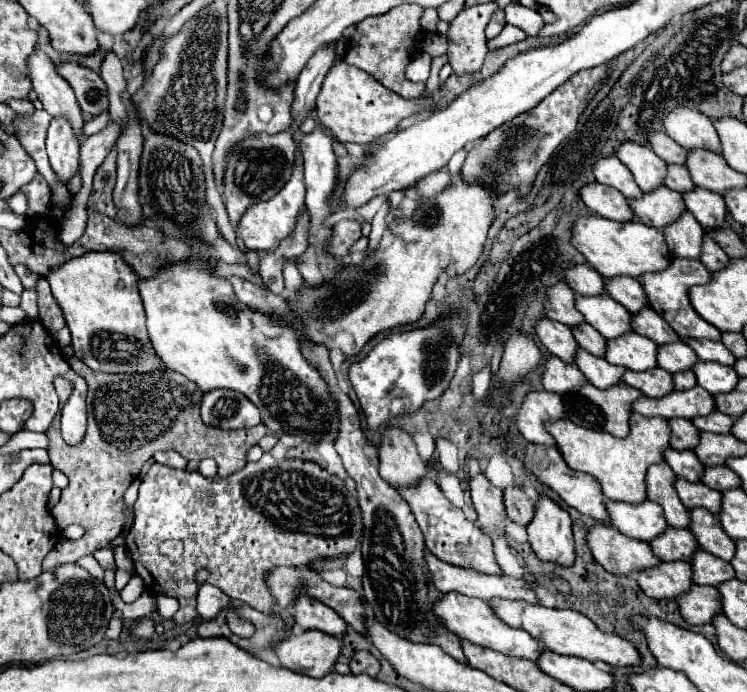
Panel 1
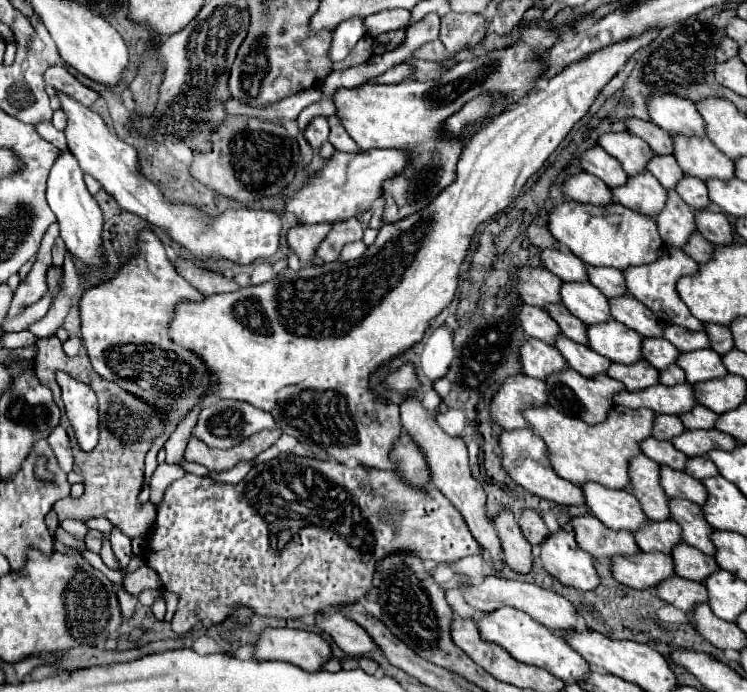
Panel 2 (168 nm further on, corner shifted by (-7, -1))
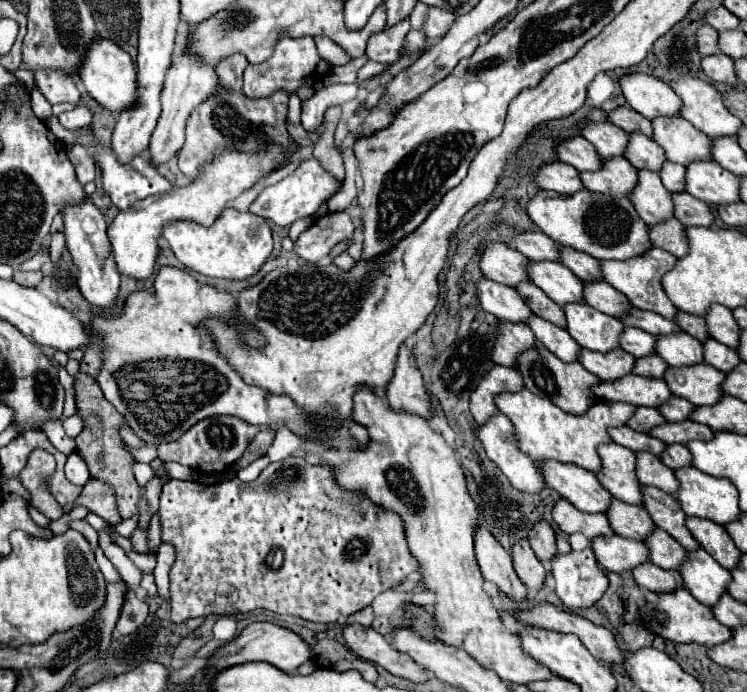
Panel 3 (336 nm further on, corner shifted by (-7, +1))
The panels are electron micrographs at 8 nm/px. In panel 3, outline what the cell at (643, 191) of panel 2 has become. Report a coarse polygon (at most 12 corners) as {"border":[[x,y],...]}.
{"border":[[625,157],[607,159],[597,173],[581,173],[593,193],[629,195],[639,169]]}

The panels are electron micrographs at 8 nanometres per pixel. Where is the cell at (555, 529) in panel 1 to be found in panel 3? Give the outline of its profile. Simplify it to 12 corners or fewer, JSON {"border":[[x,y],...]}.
{"border":[[591,547],[551,559],[557,597],[569,611],[609,587]]}

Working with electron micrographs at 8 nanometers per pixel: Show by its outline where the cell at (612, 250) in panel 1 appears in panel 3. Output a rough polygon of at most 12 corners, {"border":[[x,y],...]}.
{"border":[[539,191],[527,213],[599,261],[651,249],[627,197]]}

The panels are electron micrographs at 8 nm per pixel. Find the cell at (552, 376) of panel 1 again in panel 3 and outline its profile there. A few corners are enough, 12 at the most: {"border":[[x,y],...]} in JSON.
{"border":[[501,321],[493,361],[515,367],[539,347],[527,325]]}

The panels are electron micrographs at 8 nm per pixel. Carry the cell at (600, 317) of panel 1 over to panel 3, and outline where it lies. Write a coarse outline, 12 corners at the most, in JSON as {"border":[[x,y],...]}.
{"border":[[531,261],[529,277],[561,307],[585,303],[563,263]]}

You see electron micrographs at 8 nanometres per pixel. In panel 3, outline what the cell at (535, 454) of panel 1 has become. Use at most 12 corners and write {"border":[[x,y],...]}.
{"border":[[493,415],[479,429],[487,457],[515,489],[545,489],[539,465],[517,447],[513,423]]}

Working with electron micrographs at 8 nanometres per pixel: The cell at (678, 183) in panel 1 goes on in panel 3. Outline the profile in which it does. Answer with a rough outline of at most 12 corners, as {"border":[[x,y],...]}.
{"border":[[631,133],[625,159],[637,169],[661,171],[665,151]]}

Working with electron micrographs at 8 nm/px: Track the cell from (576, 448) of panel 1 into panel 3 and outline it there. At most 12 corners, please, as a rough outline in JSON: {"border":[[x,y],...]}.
{"border":[[523,389],[497,395],[533,461],[601,471],[597,447],[635,415],[597,401],[585,415]]}

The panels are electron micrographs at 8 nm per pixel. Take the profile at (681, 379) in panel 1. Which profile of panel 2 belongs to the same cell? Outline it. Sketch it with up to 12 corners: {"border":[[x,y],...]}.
{"border":[[669,365],[659,371],[663,385],[685,383],[681,367]]}

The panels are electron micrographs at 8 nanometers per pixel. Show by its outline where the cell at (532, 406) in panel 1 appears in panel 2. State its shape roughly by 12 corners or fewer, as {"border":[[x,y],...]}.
{"border":[[511,375],[491,399],[503,429],[529,423],[521,411],[547,403],[541,379]]}

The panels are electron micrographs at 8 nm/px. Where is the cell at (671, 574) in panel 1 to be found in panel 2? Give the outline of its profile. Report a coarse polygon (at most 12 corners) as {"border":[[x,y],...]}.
{"border":[[665,553],[617,555],[613,577],[649,589],[675,575]]}

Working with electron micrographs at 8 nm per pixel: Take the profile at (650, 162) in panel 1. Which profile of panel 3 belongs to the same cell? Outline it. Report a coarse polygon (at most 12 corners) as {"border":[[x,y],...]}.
{"border":[[589,123],[581,135],[603,159],[623,157],[629,135],[613,123]]}

